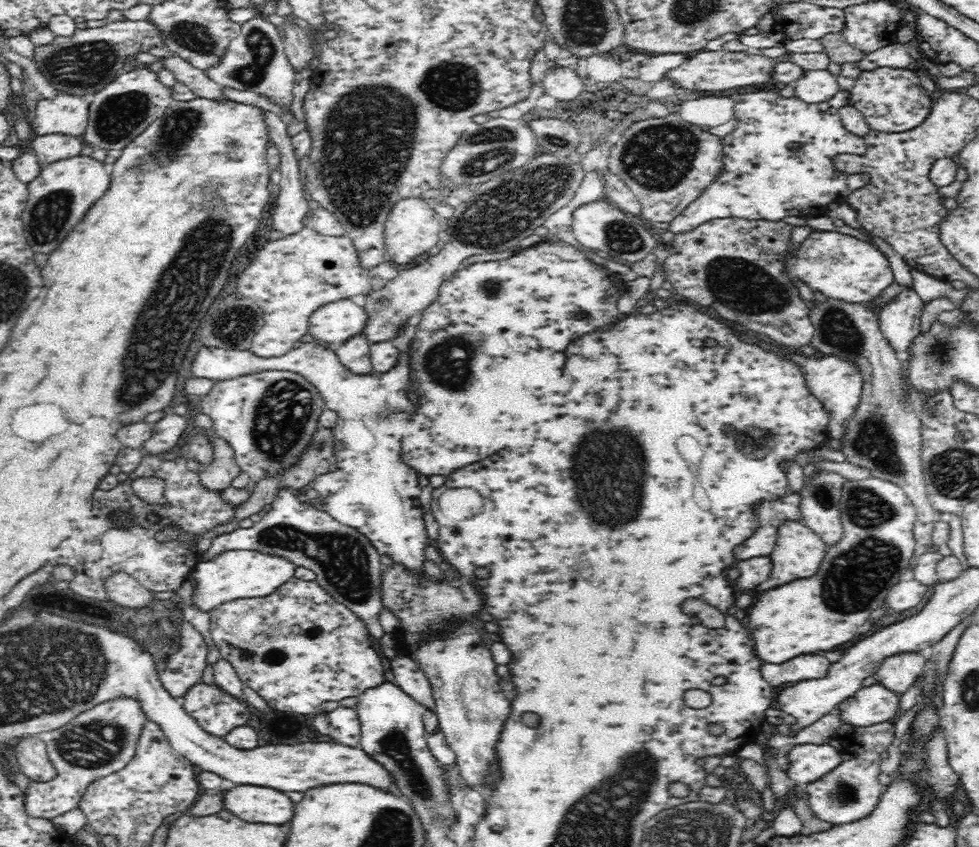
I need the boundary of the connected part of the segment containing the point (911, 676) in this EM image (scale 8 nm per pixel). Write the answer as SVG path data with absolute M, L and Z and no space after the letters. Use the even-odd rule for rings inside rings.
M900 652L884 658L874 676L892 692L902 695L903 691L923 674L922 668L926 661L927 658L920 652Z

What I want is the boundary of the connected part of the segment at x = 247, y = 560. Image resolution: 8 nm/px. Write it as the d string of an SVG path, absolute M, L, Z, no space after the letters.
M230 550L196 563L192 572L194 588L191 605L203 613L236 599L270 595L284 582L293 578L295 566L280 556L268 556L250 550Z

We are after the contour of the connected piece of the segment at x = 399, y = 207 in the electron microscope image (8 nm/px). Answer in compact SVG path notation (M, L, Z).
M403 198L396 201L386 220L383 237L385 250L396 264L408 264L416 260L420 254L428 252L431 246L440 244L438 234L446 227L446 223L430 208L428 202L421 198Z

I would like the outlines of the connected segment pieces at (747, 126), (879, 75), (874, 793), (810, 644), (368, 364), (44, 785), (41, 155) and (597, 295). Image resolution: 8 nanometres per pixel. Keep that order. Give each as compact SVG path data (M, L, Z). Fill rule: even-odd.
M772 91L739 93L734 99L734 116L739 120L734 132L724 137L724 168L719 177L672 222L668 231L677 234L692 232L701 224L714 219L736 217L748 220L782 220L786 216L803 216L810 208L820 208L830 202L845 202L846 196L868 184L865 172L845 175L834 168L832 158L836 154L864 156L867 145L860 136L853 136L844 128L836 108L828 101L808 104L793 96L783 98Z
M886 66L870 71L862 71L855 82L854 88L849 90L848 105L857 108L872 129L887 133L909 131L918 126L929 115L932 104L934 104L934 100L930 98L927 90L920 86L920 80L921 78L915 72L908 69Z
M842 720L840 726L834 729L832 737L839 740L843 750L854 756L841 761L820 780L805 785L808 804L820 820L826 820L833 825L843 825L866 818L876 808L881 796L887 791L887 786L878 781L883 760L881 754L887 752L895 732L894 723L890 720L864 727L856 727Z
M868 477L860 481L850 480L844 485L839 505L842 523L842 536L834 545L828 545L826 554L816 576L794 580L782 584L768 592L762 592L748 614L748 628L754 640L756 654L764 662L782 664L798 654L816 654L824 650L834 650L840 644L854 640L862 634L862 626L875 610L878 610L892 586L900 582L900 577L910 570L917 546L914 524L917 513L912 502L898 485Z
M363 330L360 334L348 338L342 345L335 347L339 361L356 374L370 374L374 371L369 348L370 342Z
M122 697L97 704L90 710L75 716L68 724L64 724L63 727L50 731L52 736L51 740L47 742L46 752L50 761L52 761L52 768L56 769L57 776L53 777L52 780L30 779L28 781L27 788L24 791L26 812L34 818L52 820L54 817L74 810L84 796L88 785L92 784L96 779L119 772L121 768L124 768L130 762L130 759L134 756L140 730L142 730L144 722L147 721L138 701Z
M52 133L35 137L31 146L31 152L44 167L80 155L84 142L79 137Z
M545 239L507 259L478 261L458 269L440 286L436 300L423 310L412 340L409 365L418 408L402 439L403 461L426 476L448 476L504 446L520 444L524 440L522 430L544 418L542 412L536 416L538 398L542 392L546 396L556 390L554 382L562 376L566 362L564 350L572 340L609 328L618 319L621 313L616 305L624 284L608 266L594 263L584 251L561 240Z

